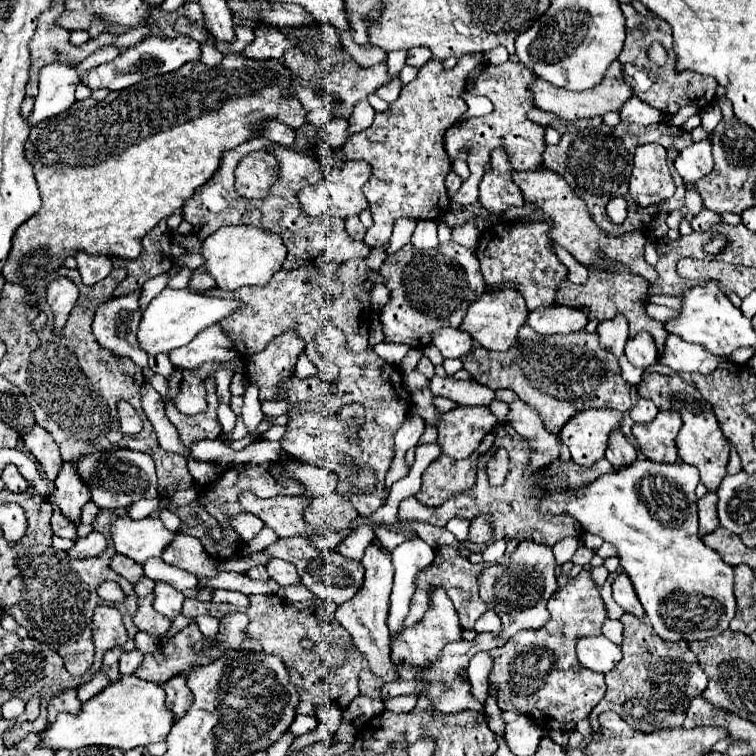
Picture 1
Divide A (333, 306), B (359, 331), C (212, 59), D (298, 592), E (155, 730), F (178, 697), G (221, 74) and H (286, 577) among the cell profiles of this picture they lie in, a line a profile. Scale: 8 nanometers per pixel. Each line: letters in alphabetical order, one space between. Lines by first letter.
A B
C
D
E
F
G
H

